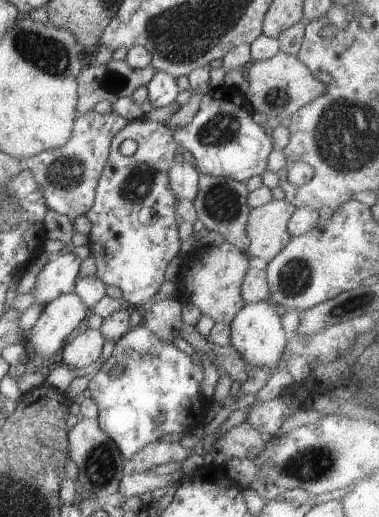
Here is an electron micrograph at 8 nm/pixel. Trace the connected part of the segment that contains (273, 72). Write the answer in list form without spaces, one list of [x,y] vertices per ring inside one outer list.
[[[278,51],[266,60],[253,61],[243,71],[248,82],[245,97],[252,106],[253,112],[262,112],[271,122],[294,114],[306,103],[312,102],[322,91],[324,84],[295,56]]]

